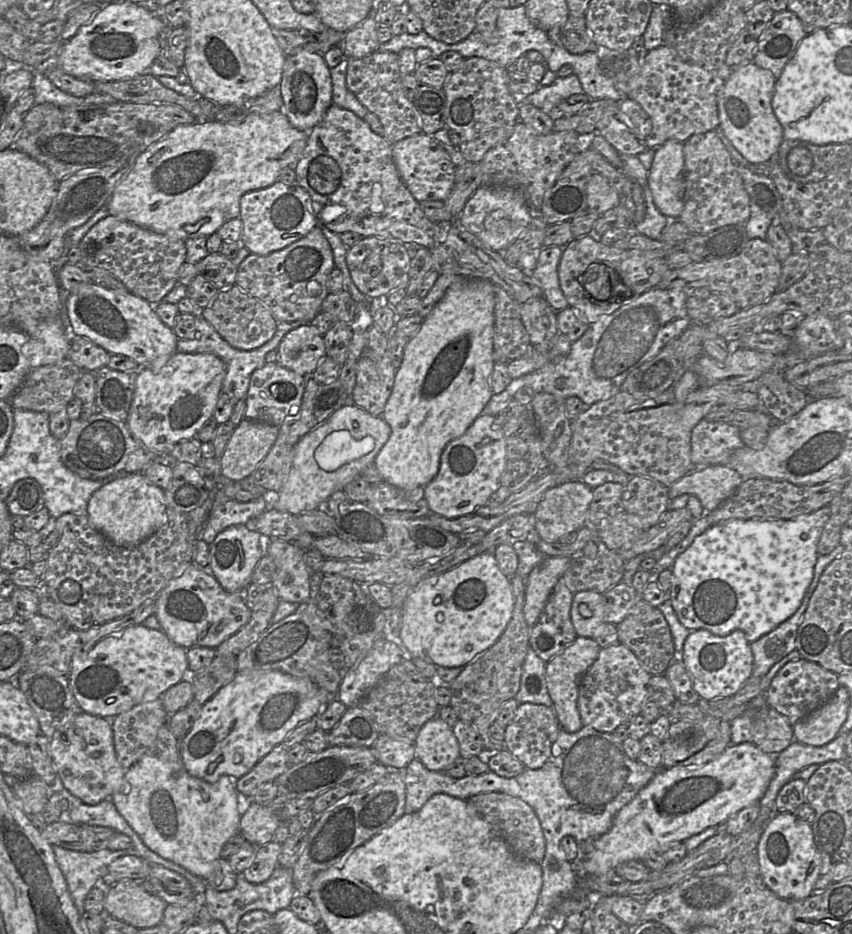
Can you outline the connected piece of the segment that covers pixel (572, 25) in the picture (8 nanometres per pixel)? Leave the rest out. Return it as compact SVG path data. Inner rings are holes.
M569 14L567 22L561 27L562 46L572 54L597 52L599 46L591 38L584 16Z

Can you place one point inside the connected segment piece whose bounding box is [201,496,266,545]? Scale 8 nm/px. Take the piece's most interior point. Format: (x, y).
(232, 512)

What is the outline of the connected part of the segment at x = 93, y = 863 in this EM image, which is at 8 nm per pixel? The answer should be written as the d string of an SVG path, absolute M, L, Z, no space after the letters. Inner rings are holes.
M53 845L56 862L66 880L68 890L75 907L84 913L84 903L90 890L102 884L102 877L107 867L117 858L124 855L139 856L134 848L110 850L103 848L95 851L75 851L59 845Z

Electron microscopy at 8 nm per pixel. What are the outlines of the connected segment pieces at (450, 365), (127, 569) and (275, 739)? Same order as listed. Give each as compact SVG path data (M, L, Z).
M468 279L456 282L406 344L401 366L396 370L391 395L381 416L390 426L391 435L373 462L385 482L407 490L425 487L438 473L441 454L446 445L462 436L490 401L493 396L490 377L495 365L494 308L494 285L489 280Z
M167 507L166 513L165 524L133 548L121 548L114 545L92 526L87 515L65 513L54 520L54 529L60 533L60 539L45 556L47 566L41 579L47 584L50 599L63 613L67 626L77 630L86 630L135 610L146 600L156 599L168 582L193 562L190 561L187 514L171 507Z
M278 670L237 671L233 679L202 705L201 713L188 734L180 740L180 754L187 772L209 783L227 774L237 778L248 773L298 725L317 717L328 705L328 691L308 678L298 678Z

